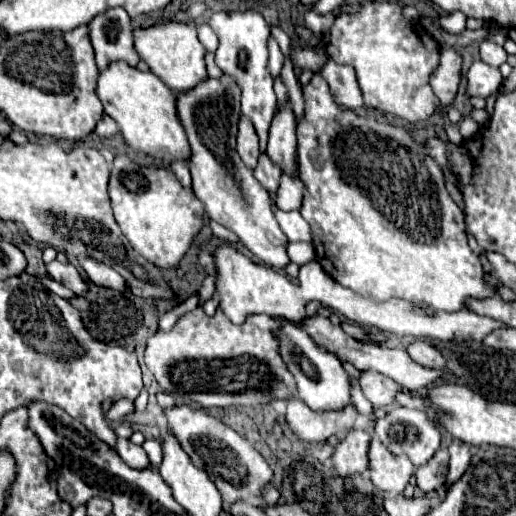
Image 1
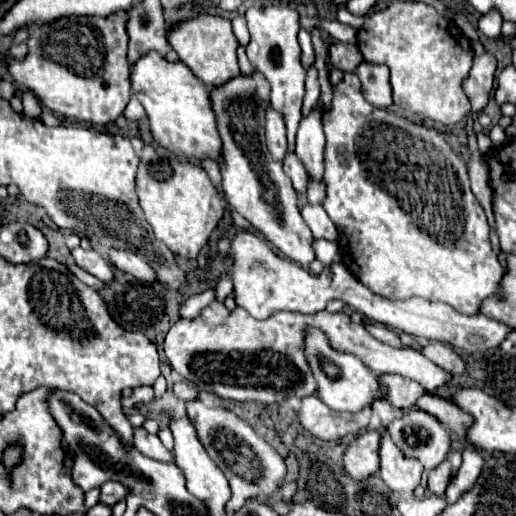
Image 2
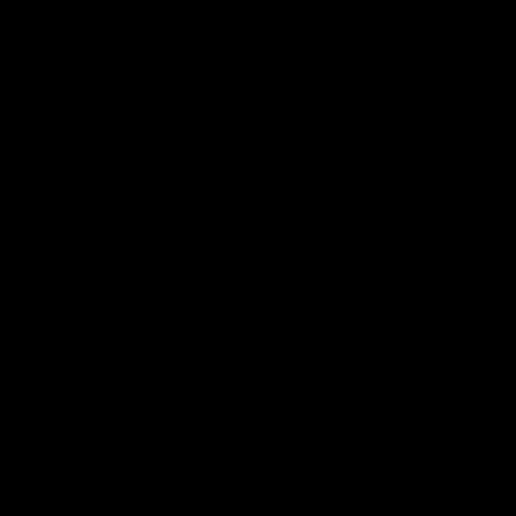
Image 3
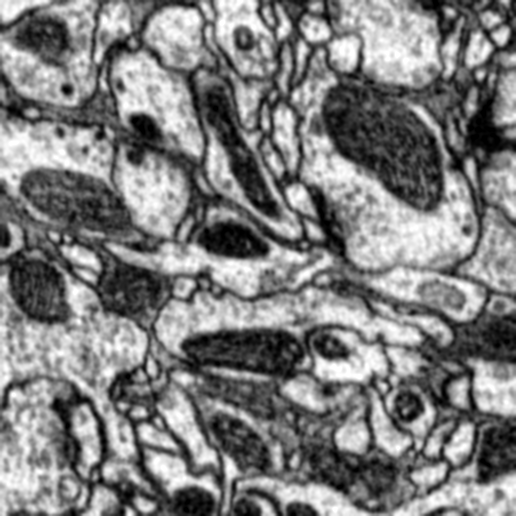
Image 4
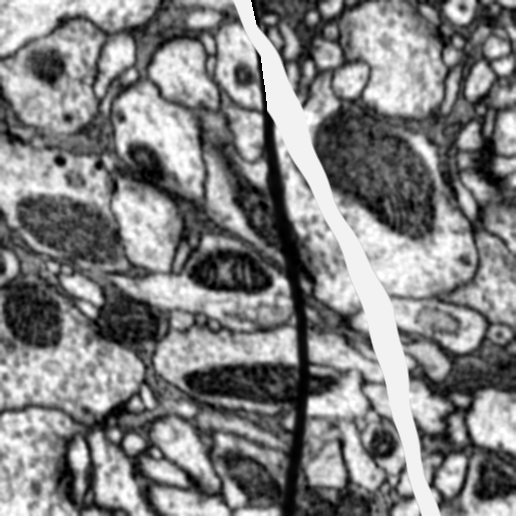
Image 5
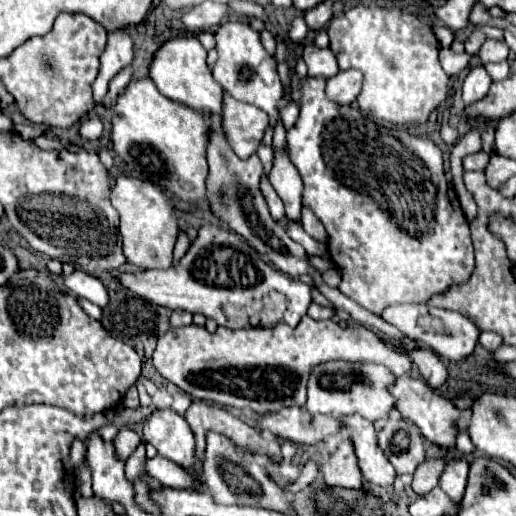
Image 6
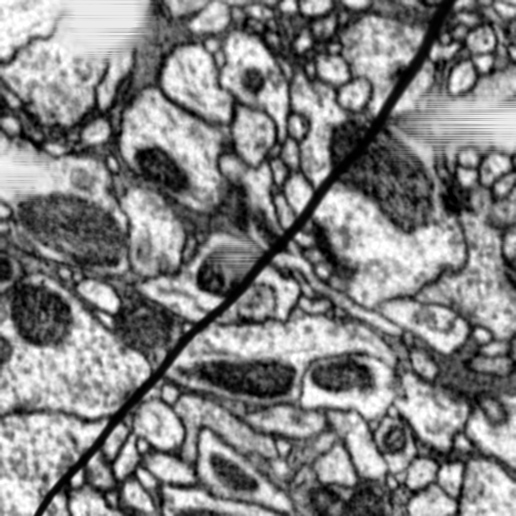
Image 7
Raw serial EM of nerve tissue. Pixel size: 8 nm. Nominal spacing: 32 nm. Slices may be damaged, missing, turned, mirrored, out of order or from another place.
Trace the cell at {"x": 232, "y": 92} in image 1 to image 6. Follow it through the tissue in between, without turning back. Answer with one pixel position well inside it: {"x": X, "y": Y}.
{"x": 234, "y": 186}

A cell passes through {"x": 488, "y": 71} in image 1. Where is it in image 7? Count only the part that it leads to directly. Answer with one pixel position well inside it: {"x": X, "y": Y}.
{"x": 461, "y": 81}

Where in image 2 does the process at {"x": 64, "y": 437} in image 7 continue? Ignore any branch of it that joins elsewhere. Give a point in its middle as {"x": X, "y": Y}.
{"x": 42, "y": 482}

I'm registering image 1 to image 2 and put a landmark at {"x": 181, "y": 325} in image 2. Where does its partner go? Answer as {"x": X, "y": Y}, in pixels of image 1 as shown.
{"x": 162, "y": 335}

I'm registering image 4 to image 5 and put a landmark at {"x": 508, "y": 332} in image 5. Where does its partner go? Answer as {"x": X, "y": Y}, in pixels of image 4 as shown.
{"x": 506, "y": 303}

